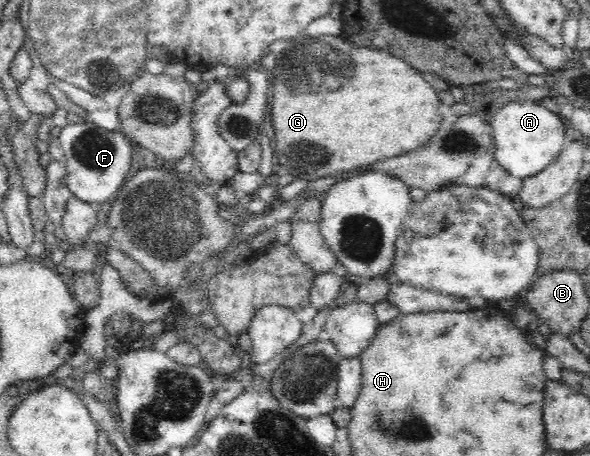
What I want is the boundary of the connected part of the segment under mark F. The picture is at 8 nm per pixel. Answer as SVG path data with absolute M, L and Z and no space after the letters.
M88 120L82 124L66 125L56 140L63 150L67 171L63 186L81 201L94 206L111 201L125 183L133 161L133 147L129 139L119 130L106 131Z

